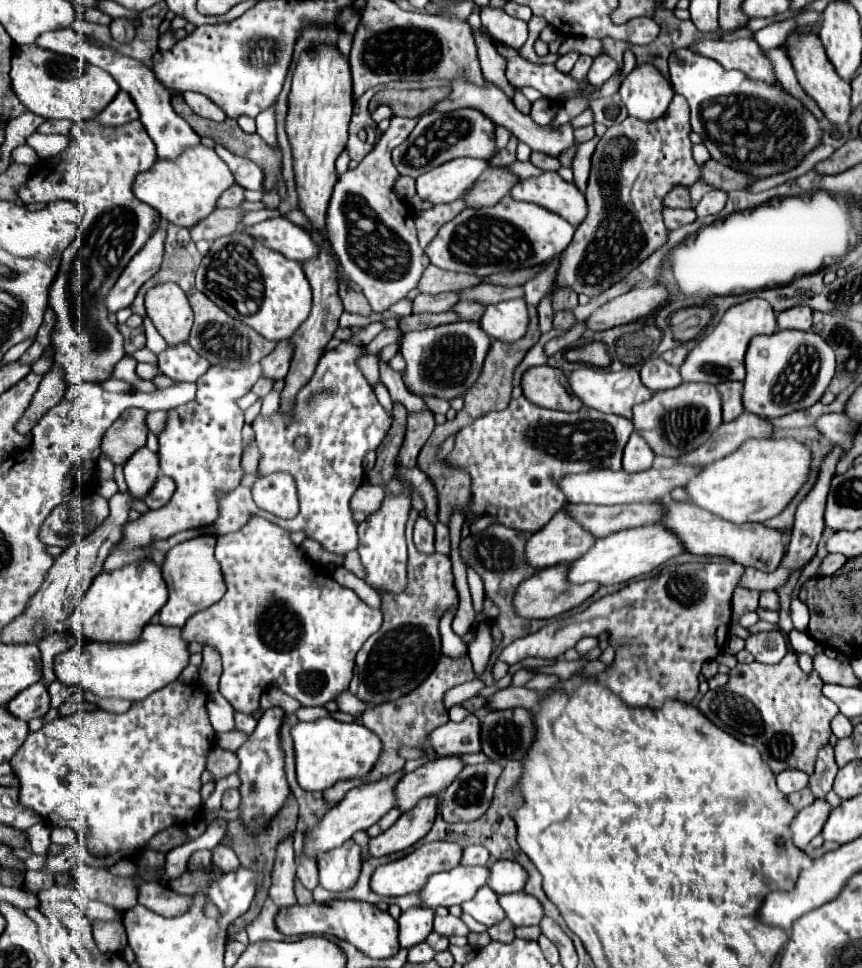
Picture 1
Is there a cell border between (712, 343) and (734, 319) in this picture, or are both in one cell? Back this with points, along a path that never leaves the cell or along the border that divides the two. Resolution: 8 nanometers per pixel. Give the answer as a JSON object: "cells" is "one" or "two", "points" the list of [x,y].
{"cells":"one","points":[[722,329]]}

